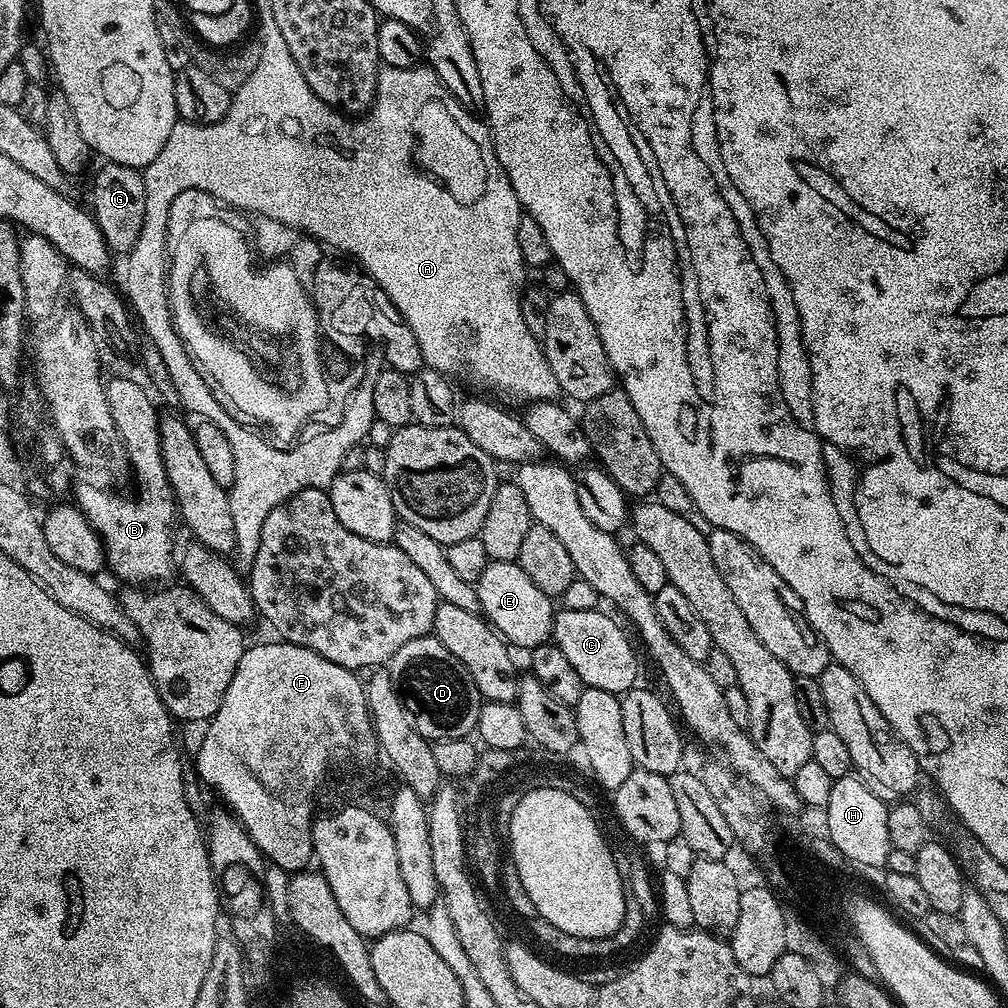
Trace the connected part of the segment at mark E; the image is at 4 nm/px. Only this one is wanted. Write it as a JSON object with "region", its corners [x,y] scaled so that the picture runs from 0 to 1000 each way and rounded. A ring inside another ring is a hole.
{"region":[[[487,557],[482,562],[482,565],[478,565],[478,573],[474,573],[470,582],[480,614],[500,632],[505,640],[513,644],[516,642],[527,645],[535,639],[545,638],[550,610],[549,592],[538,589],[538,585],[534,585],[530,577],[526,577],[522,565],[518,565],[515,558]]]}

